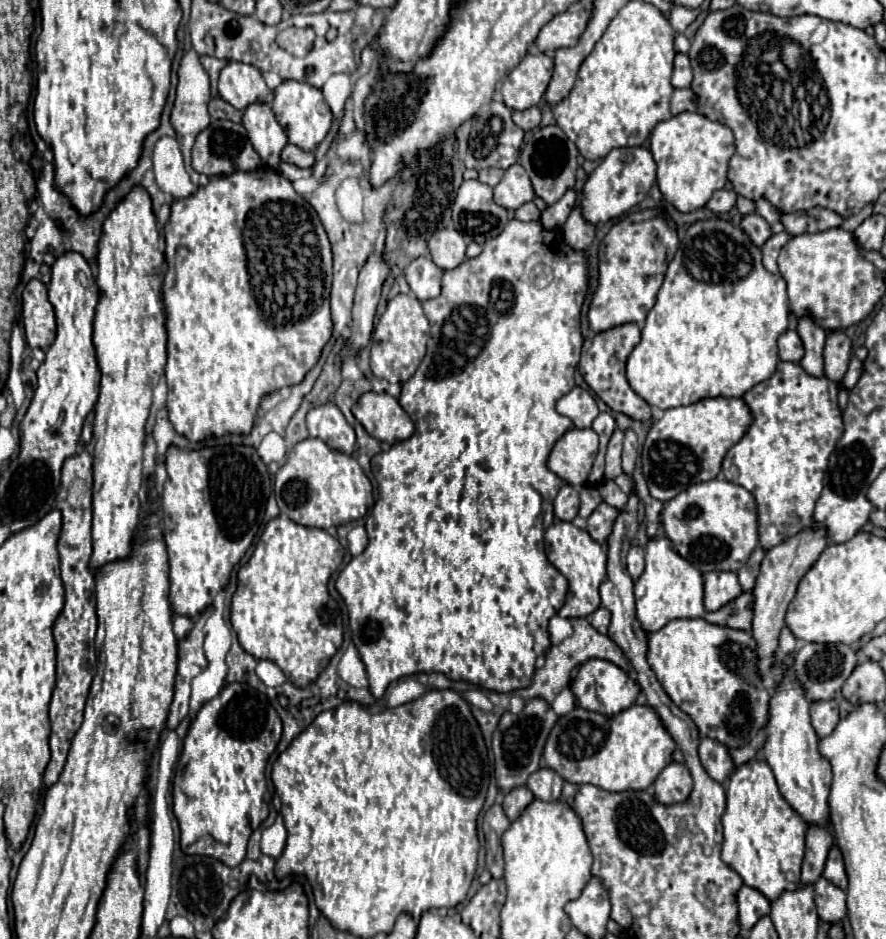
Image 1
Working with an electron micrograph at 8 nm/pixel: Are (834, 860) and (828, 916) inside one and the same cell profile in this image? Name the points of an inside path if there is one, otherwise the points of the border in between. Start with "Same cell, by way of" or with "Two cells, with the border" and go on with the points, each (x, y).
Two cells, with the border (822, 877), (825, 877), (827, 880), (829, 880), (829, 882), (832, 882), (833, 884), (839, 886), (841, 890), (846, 891)

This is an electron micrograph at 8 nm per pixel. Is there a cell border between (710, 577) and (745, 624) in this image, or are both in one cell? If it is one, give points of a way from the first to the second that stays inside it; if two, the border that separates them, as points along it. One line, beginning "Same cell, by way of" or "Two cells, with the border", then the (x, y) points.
Two cells, with the border (706, 612), (716, 612), (725, 604), (737, 598), (742, 591)

